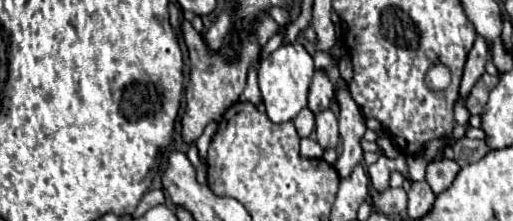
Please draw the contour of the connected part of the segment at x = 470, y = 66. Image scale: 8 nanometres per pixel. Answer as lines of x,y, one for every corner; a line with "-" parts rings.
477,37
471,51
467,53
467,61
465,61
465,69
463,69
463,79
461,79
461,87
459,87
459,99
465,99
469,95
469,91
473,89
475,81
485,73
485,63
489,61
489,53
487,53
487,43
483,37

